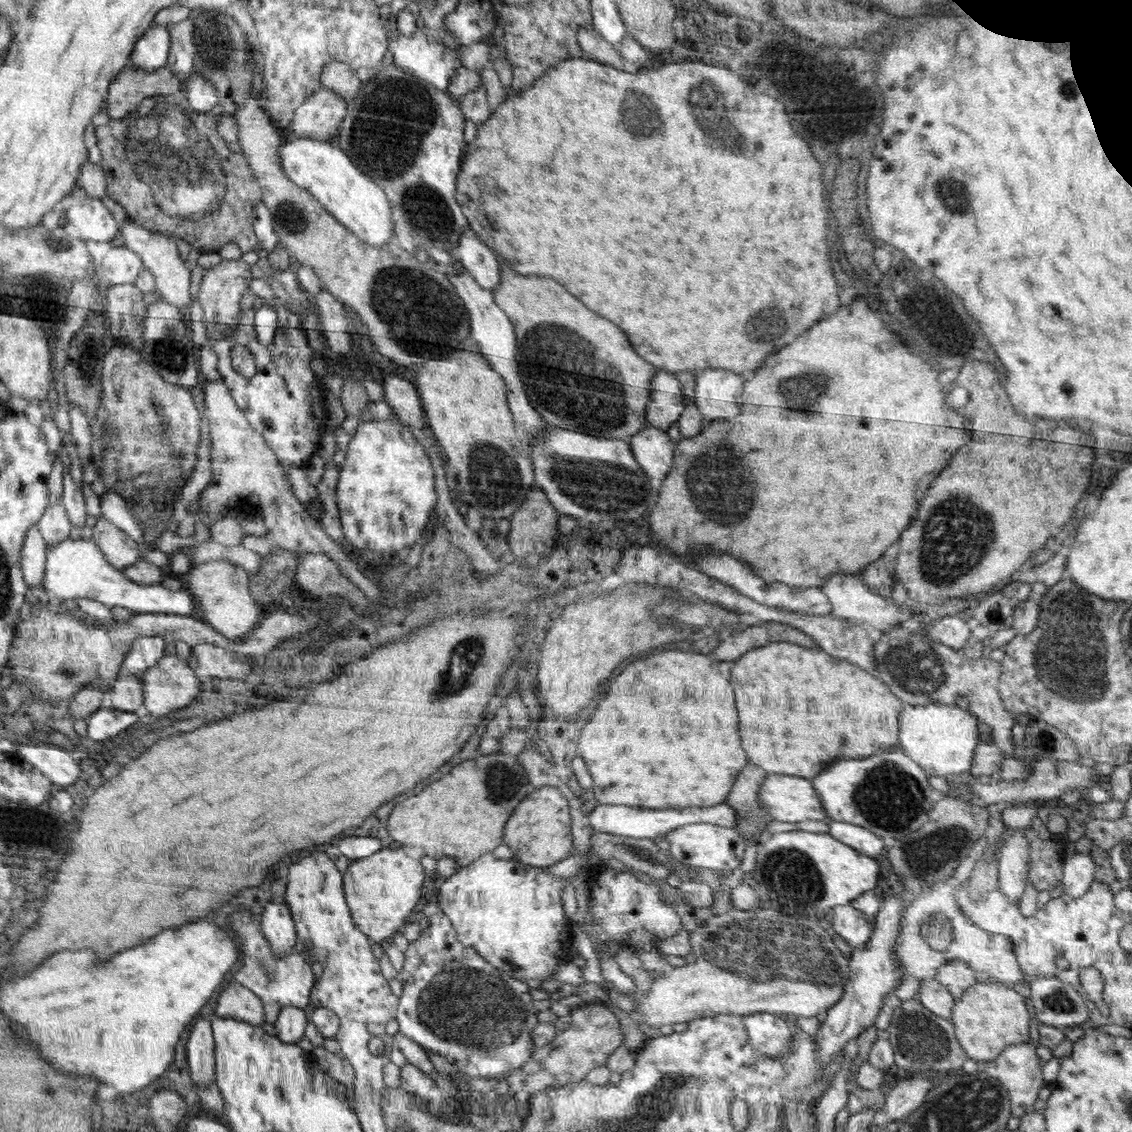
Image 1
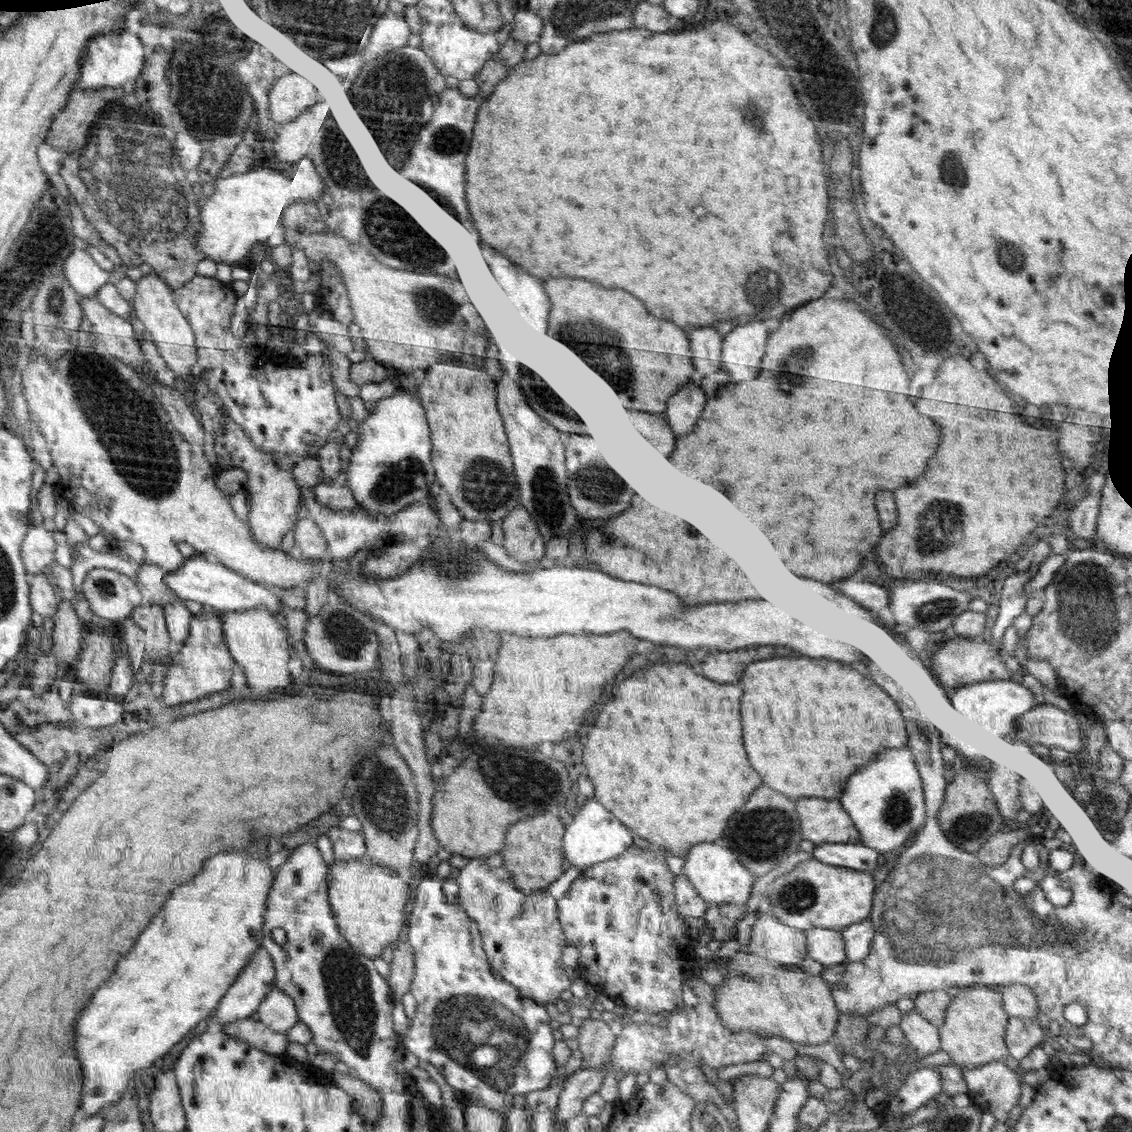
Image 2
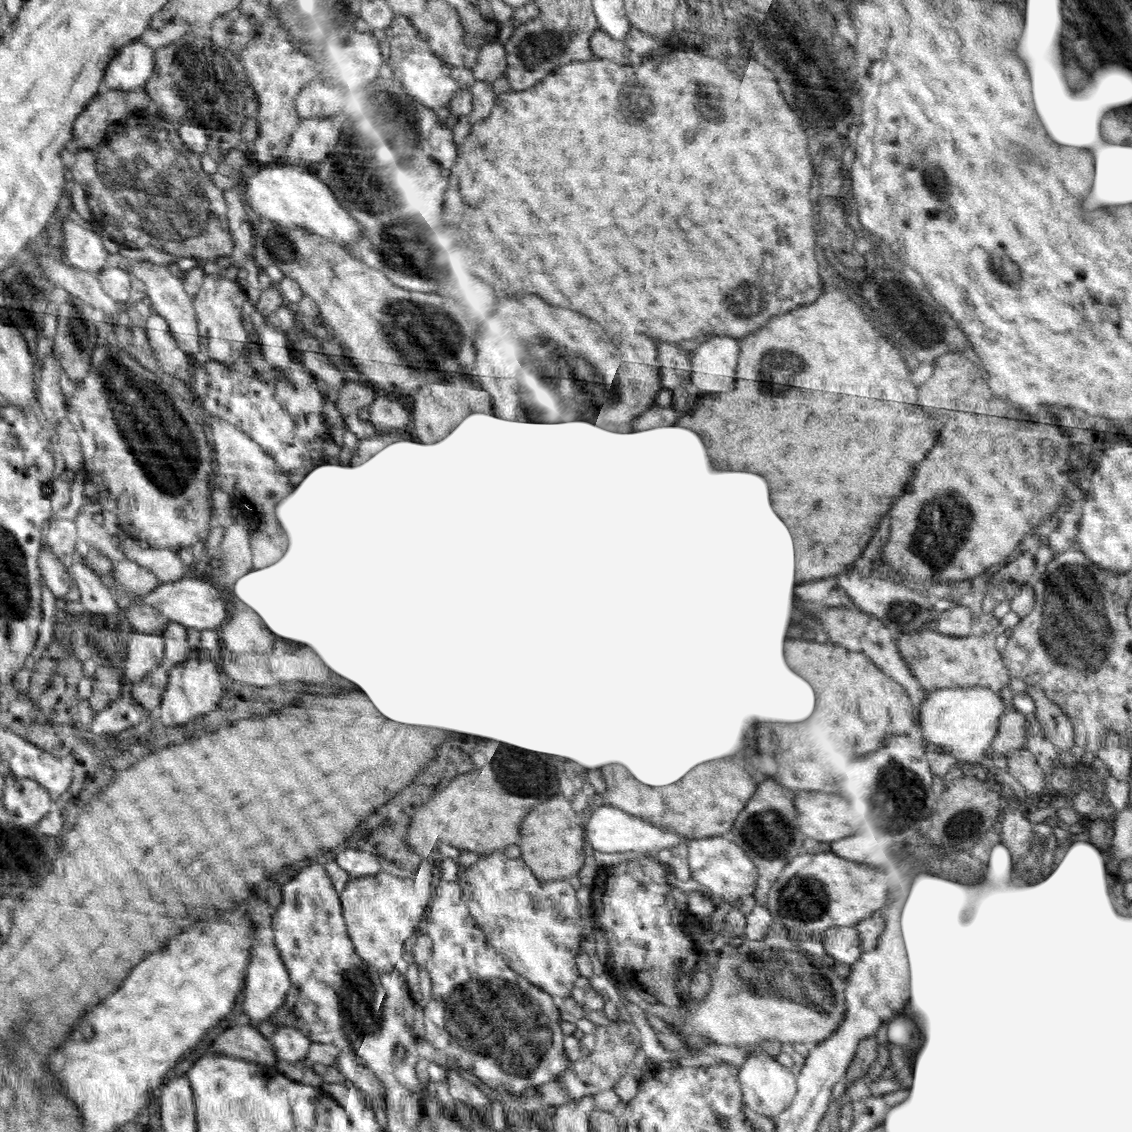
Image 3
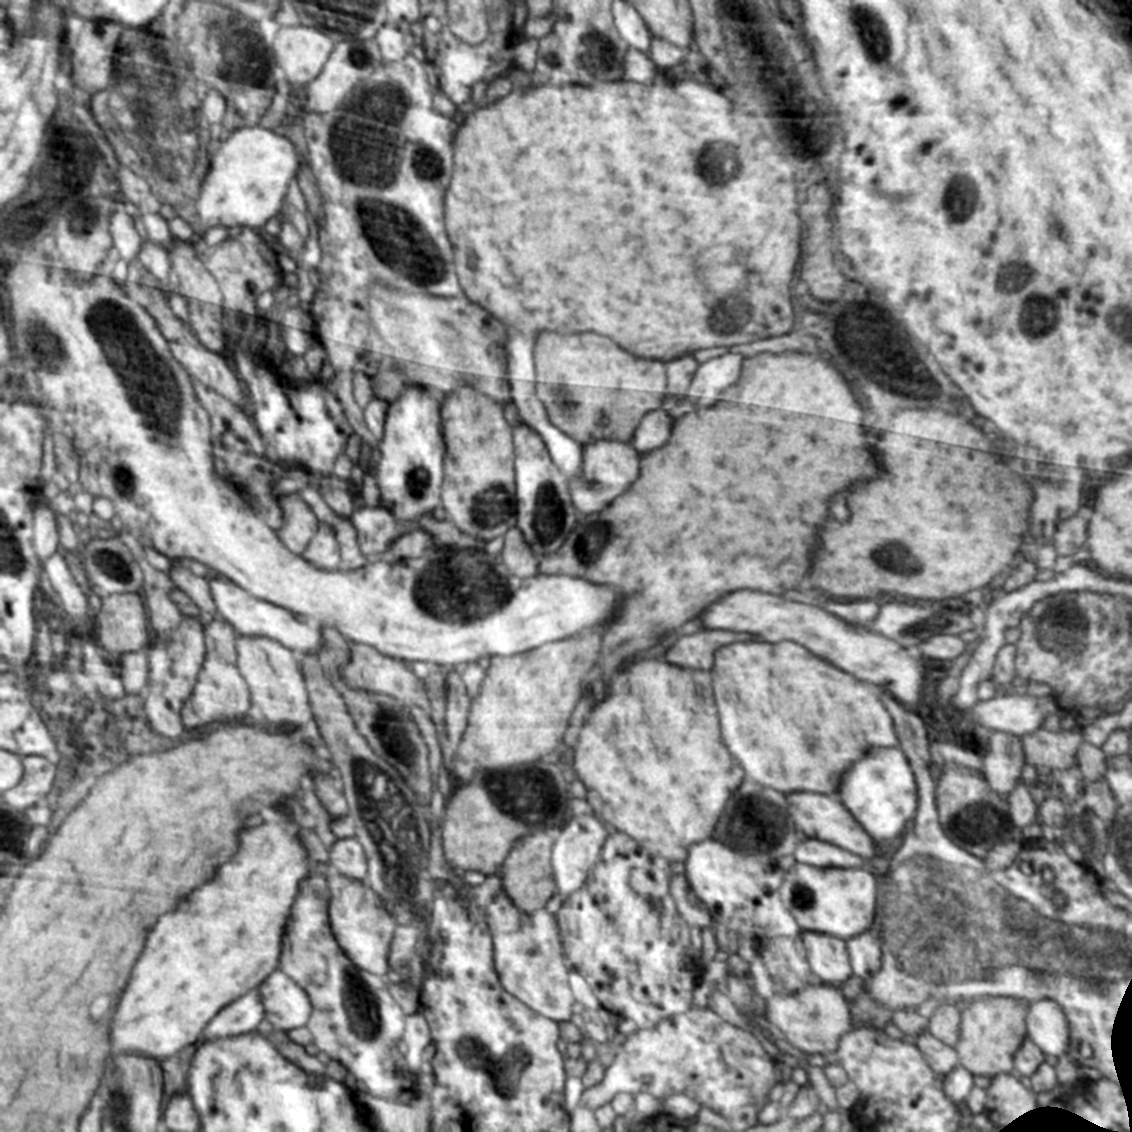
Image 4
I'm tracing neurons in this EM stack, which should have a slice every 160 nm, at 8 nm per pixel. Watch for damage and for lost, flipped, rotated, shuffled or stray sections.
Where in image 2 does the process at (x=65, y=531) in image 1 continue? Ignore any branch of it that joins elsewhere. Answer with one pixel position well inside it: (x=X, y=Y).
(x=39, y=548)

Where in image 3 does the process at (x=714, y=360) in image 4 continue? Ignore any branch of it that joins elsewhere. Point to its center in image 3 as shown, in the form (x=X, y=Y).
(x=714, y=365)

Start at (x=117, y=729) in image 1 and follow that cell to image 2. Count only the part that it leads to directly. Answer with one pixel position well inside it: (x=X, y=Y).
(x=91, y=710)

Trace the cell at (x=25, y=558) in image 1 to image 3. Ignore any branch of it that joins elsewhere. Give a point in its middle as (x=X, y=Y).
(x=56, y=576)

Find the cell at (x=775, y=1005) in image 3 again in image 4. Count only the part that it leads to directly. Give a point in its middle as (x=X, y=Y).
(x=813, y=1021)

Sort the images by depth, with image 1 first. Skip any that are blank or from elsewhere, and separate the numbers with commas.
1, 3, 2, 4

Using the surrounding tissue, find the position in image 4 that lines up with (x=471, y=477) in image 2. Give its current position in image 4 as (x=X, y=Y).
(x=472, y=498)

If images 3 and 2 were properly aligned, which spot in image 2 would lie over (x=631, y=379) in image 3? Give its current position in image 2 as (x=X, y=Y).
(x=650, y=367)

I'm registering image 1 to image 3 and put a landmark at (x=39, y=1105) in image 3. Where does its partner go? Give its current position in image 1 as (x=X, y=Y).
(x=79, y=1057)

